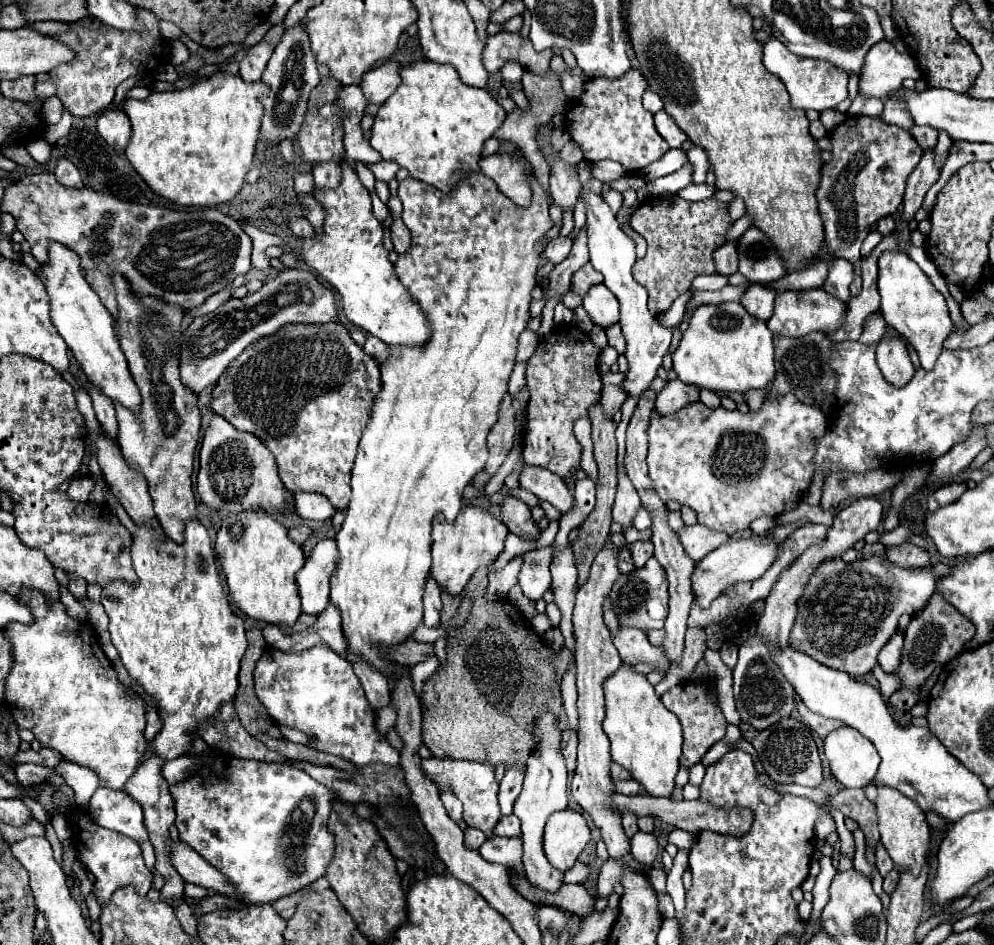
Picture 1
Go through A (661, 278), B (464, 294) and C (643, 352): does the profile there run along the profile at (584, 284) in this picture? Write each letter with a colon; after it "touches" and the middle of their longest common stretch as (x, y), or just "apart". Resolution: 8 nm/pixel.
A: apart
B: apart
C: touches (597, 271)

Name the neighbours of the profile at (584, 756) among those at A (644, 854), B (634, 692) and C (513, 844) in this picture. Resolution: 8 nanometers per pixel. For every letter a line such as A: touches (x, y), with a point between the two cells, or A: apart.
A: touches (630, 845)
B: touches (604, 712)
C: apart

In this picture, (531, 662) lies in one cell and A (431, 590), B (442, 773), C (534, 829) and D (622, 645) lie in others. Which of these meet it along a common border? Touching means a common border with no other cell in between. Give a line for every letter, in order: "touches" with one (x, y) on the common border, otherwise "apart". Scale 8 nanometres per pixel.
A: touches (441, 607)
B: touches (463, 759)
C: touches (536, 734)
D: apart

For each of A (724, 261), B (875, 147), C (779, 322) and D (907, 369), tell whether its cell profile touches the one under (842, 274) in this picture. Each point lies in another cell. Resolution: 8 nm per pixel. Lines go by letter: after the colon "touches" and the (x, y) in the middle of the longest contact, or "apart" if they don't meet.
A: apart
B: touches (849, 262)
C: touches (833, 295)
D: apart

